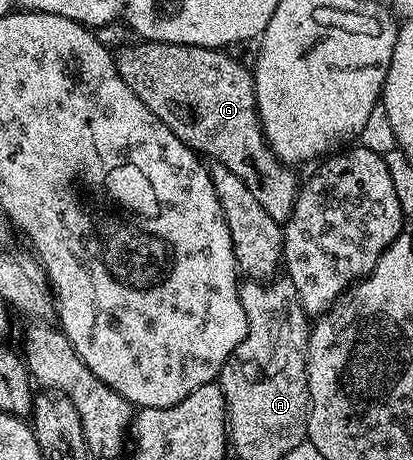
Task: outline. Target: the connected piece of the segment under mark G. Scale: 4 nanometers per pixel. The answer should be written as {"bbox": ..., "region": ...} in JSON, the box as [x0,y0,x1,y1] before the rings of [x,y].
{"bbox":[117,41,301,225],"region":[[[146,41],[136,42],[136,47],[127,47],[123,52],[118,52],[117,62],[119,64],[119,75],[125,81],[125,85],[129,85],[129,89],[133,89],[133,93],[137,93],[137,97],[141,97],[141,101],[145,101],[145,105],[152,111],[162,123],[169,125],[169,129],[173,132],[181,142],[192,151],[200,156],[206,157],[211,163],[220,163],[225,165],[225,169],[229,169],[232,173],[237,173],[237,177],[241,177],[241,181],[245,181],[246,187],[252,191],[253,197],[257,197],[258,203],[265,208],[265,213],[269,213],[269,217],[273,217],[273,221],[277,221],[281,225],[291,218],[291,210],[295,204],[295,196],[299,194],[301,188],[300,180],[295,180],[295,175],[290,166],[281,162],[276,155],[271,152],[271,146],[267,143],[267,138],[263,136],[263,126],[259,124],[259,114],[257,113],[257,105],[255,104],[255,77],[250,70],[247,71],[238,63],[237,60],[223,49],[214,47],[189,47],[181,45],[173,45],[172,43],[149,43]]]}

